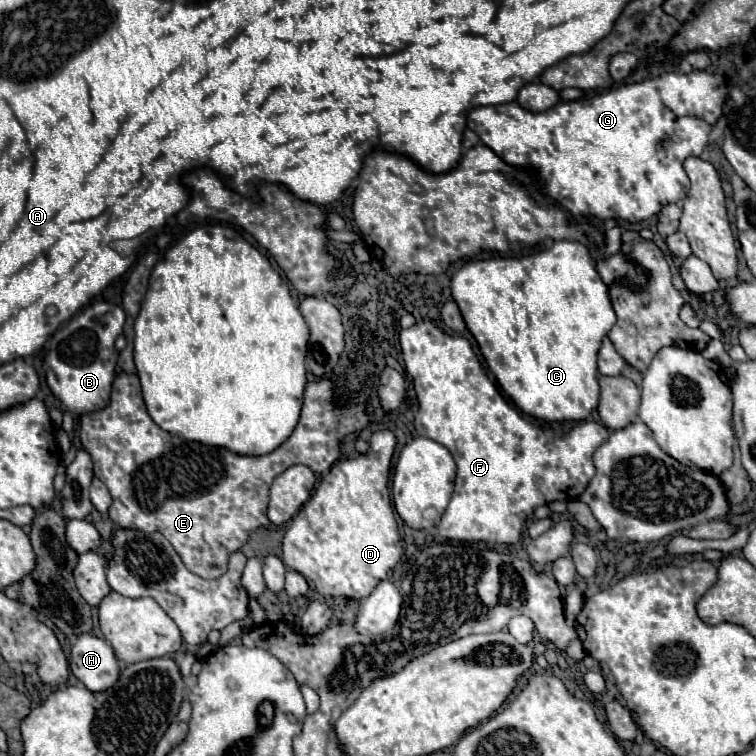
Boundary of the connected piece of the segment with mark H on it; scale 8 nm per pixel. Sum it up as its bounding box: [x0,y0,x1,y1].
[71,634,119,692]

